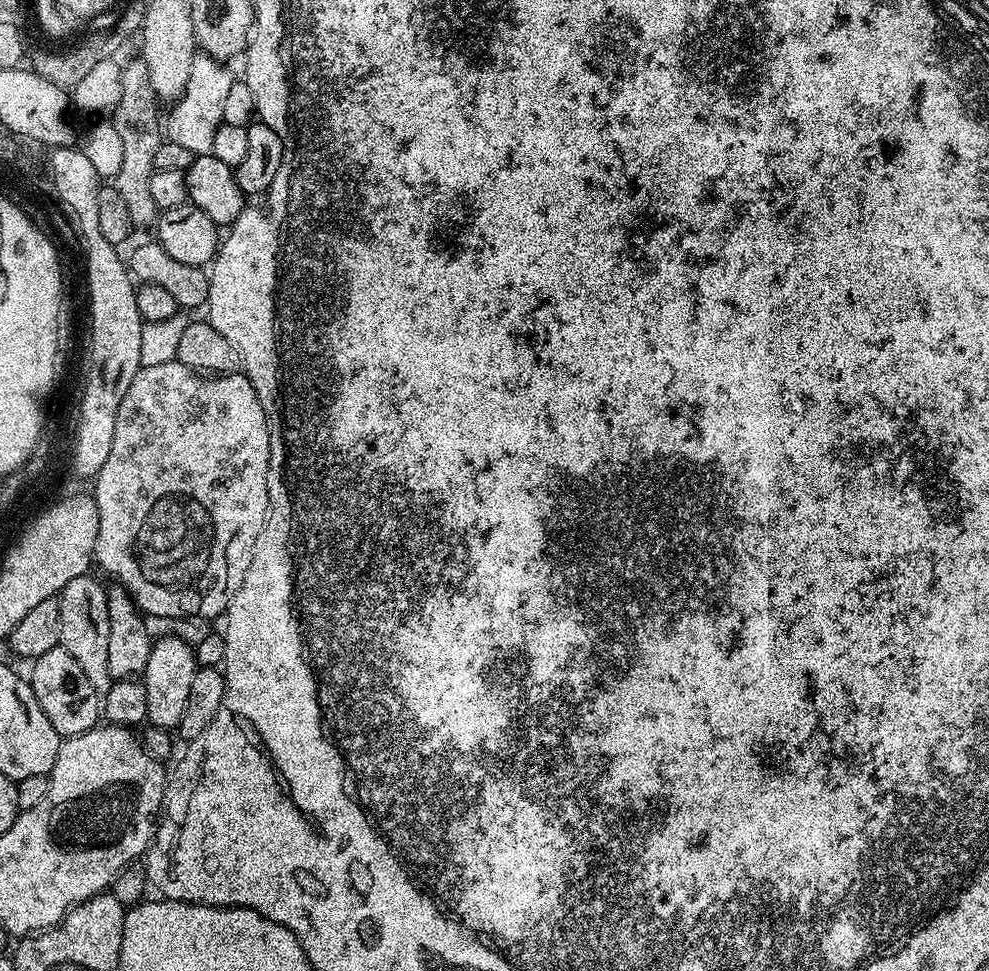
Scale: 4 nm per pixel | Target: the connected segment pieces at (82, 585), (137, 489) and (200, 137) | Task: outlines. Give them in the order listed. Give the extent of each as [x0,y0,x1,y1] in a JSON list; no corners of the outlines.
[[58,575,114,693],[94,359,270,621],[166,55,234,156]]

